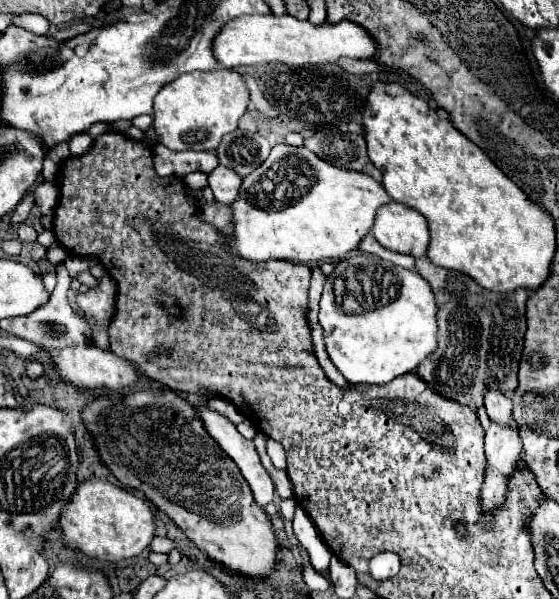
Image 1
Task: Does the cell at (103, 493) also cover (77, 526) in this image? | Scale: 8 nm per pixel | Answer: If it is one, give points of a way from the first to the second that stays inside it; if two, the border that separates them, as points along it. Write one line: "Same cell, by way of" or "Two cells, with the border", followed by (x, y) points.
Same cell, by way of (83, 525)

